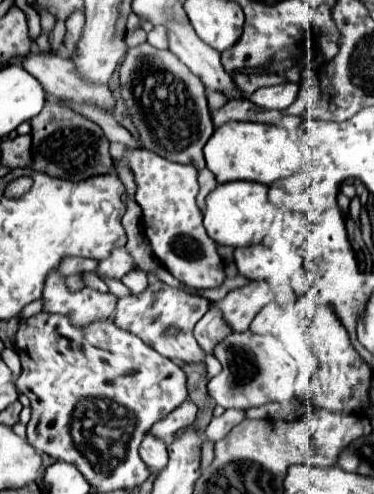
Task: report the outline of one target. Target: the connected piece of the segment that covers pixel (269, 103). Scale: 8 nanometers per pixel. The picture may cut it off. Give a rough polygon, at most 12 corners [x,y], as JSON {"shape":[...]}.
{"shape":[[294,82],[264,86],[248,96],[260,108],[286,110],[298,96]]}

